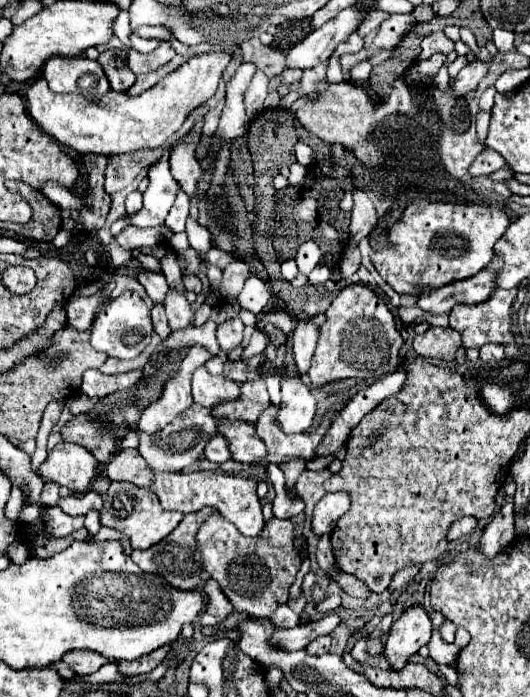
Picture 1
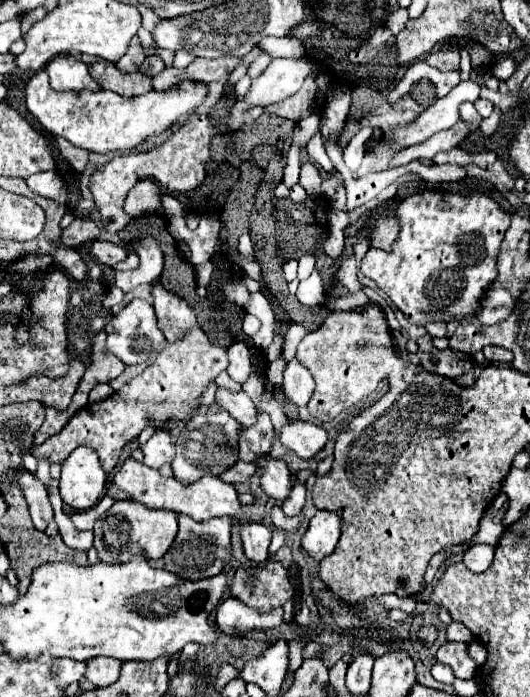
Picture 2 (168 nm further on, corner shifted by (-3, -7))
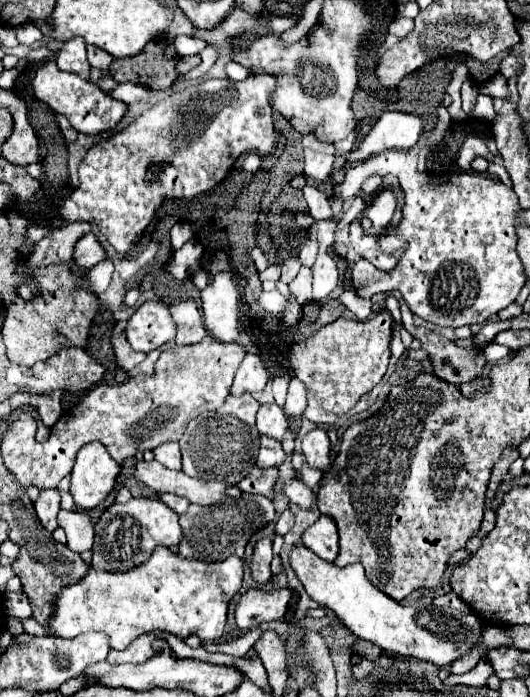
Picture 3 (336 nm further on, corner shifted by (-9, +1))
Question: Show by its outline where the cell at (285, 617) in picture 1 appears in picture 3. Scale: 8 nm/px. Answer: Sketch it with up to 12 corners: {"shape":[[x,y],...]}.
{"shape":[[287,587],[247,589],[235,605],[243,631],[283,619],[291,593]]}

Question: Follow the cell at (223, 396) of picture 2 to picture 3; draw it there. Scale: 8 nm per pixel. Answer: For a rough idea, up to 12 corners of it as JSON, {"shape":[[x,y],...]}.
{"shape":[[275,403],[257,411],[261,435],[283,439],[287,417]]}

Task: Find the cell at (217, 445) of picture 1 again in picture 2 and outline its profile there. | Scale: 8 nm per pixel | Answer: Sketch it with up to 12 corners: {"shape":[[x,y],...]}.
{"shape":[[237,461],[221,475],[225,483],[249,483],[257,473],[255,463]]}

